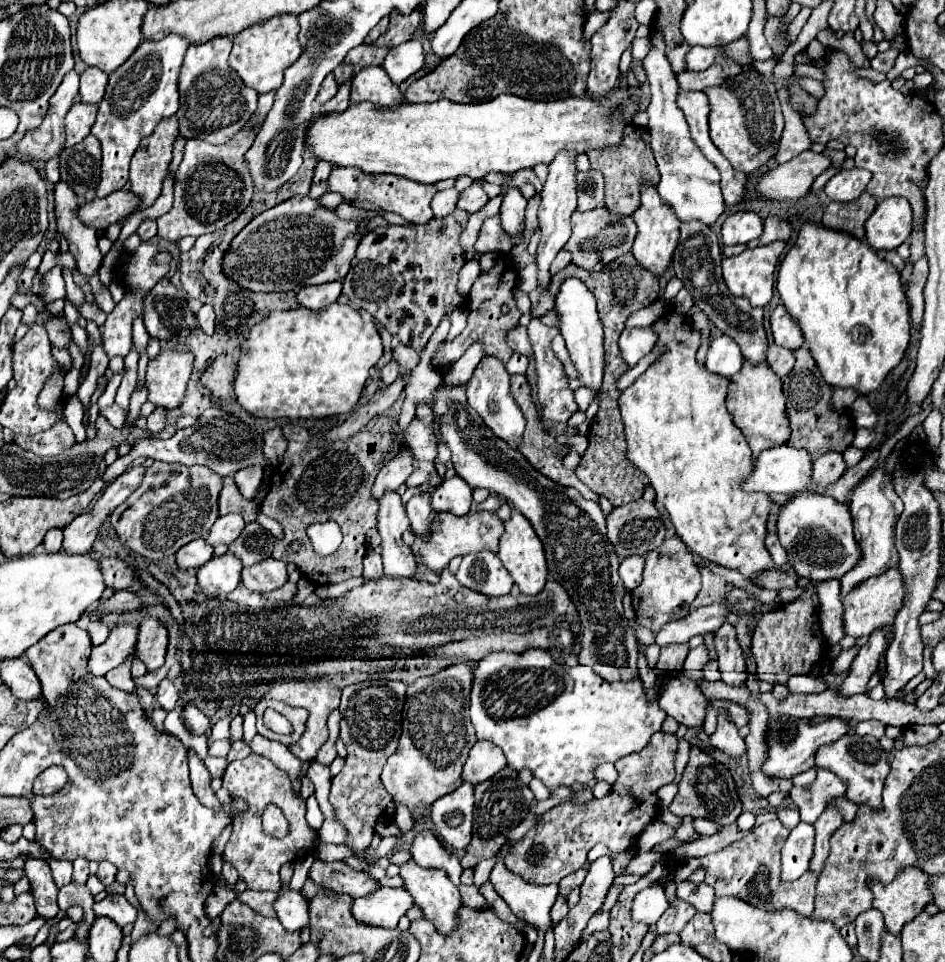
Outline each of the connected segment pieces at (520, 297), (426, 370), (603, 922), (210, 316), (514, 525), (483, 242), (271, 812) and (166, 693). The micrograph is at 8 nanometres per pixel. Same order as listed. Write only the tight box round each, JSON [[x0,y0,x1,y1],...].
[[514,289,531,315],[398,314,450,442],[578,911,610,944],[198,304,214,334],[498,508,548,594],[474,214,512,252],[262,804,289,838],[156,678,178,710]]

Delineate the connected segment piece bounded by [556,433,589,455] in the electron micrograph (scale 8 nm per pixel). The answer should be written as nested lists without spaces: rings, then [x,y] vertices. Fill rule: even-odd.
[[[577,433],[573,436],[559,435],[557,436],[556,440],[560,444],[567,446],[571,445],[580,455],[584,454],[589,445],[588,437]]]

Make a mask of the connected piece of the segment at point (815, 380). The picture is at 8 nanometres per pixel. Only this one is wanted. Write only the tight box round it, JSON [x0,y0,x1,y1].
[784,346,854,458]

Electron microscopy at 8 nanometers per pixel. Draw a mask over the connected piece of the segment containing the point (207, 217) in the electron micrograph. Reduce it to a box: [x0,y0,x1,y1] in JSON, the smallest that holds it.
[156,130,256,242]

